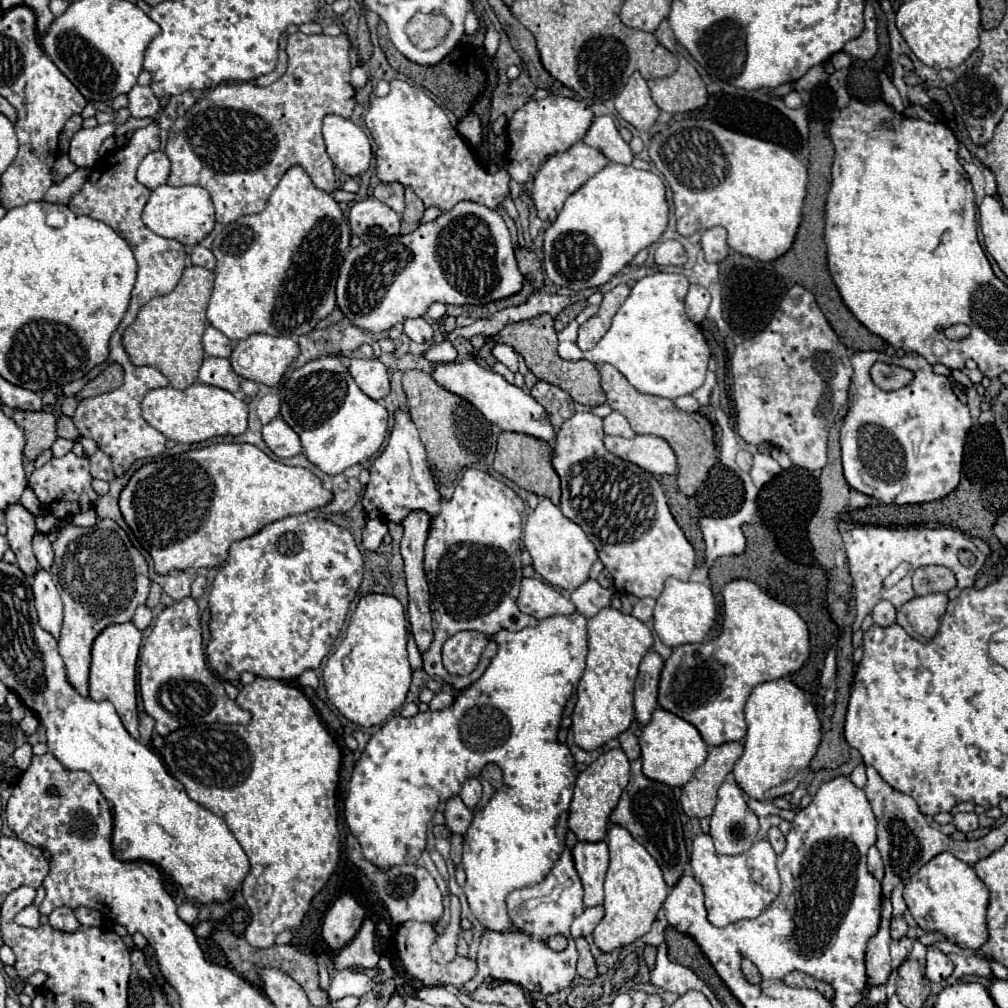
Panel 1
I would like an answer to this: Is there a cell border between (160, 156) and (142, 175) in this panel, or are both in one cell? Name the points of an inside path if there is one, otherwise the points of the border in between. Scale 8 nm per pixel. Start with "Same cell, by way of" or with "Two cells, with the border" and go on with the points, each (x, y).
Same cell, by way of (157, 176)

